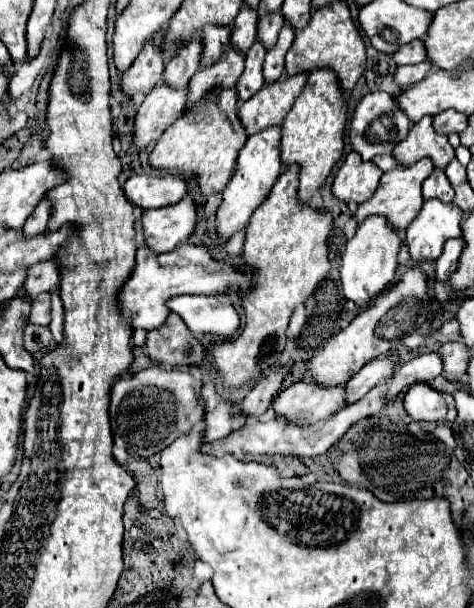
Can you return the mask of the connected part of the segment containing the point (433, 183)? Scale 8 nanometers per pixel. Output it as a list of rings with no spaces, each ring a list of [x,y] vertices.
[[[436,168],[422,184],[422,194],[426,200],[430,198],[438,198],[442,202],[450,202],[454,198],[454,190],[452,190],[452,184],[448,182],[444,170]]]

